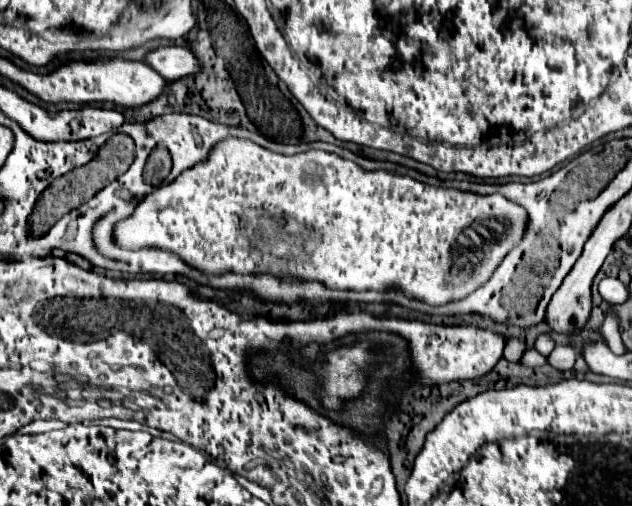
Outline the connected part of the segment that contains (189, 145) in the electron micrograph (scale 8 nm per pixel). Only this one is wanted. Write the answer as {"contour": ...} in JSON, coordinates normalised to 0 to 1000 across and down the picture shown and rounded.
{"contour":[[[261,225],[261,229],[248,233],[248,237],[255,237],[258,273],[255,273],[255,277],[242,277],[242,292],[248,292],[255,281],[261,281],[261,292],[267,296],[271,316],[274,316],[274,332],[271,332],[271,352],[274,352],[274,356],[277,356],[286,340],[305,332],[309,324],[324,320],[328,308],[331,308],[331,300],[334,300],[334,292],[337,292],[343,281],[350,281],[350,277],[356,277],[356,273],[362,273],[362,269],[369,269],[369,273],[384,273],[384,277],[397,277],[397,281],[403,281],[403,285],[422,292],[422,296],[429,296],[429,300],[451,304],[451,308],[464,308],[464,304],[473,304],[473,296],[492,296],[492,292],[495,292],[495,289],[489,289],[489,285],[448,289],[448,285],[438,285],[438,281],[426,277],[413,267],[410,259],[394,261],[394,257],[388,257],[388,253],[362,253],[362,249],[353,249],[353,245],[340,245],[340,241],[334,241],[334,237],[324,237],[324,233],[318,233],[318,229]]]}

